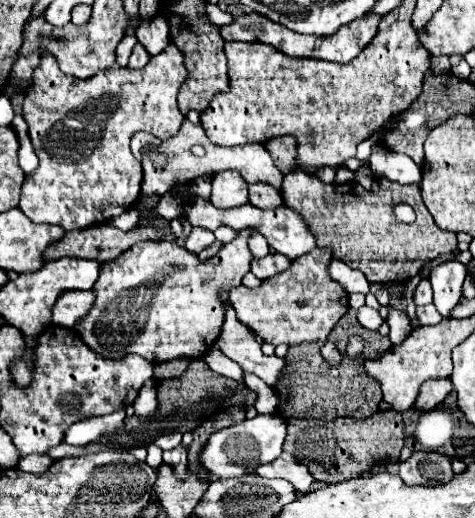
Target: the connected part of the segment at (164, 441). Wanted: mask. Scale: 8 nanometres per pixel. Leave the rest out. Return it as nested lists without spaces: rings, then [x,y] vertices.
[[[177,431],[160,435],[153,443],[159,446],[163,451],[171,450],[180,445],[182,442],[182,434]]]

